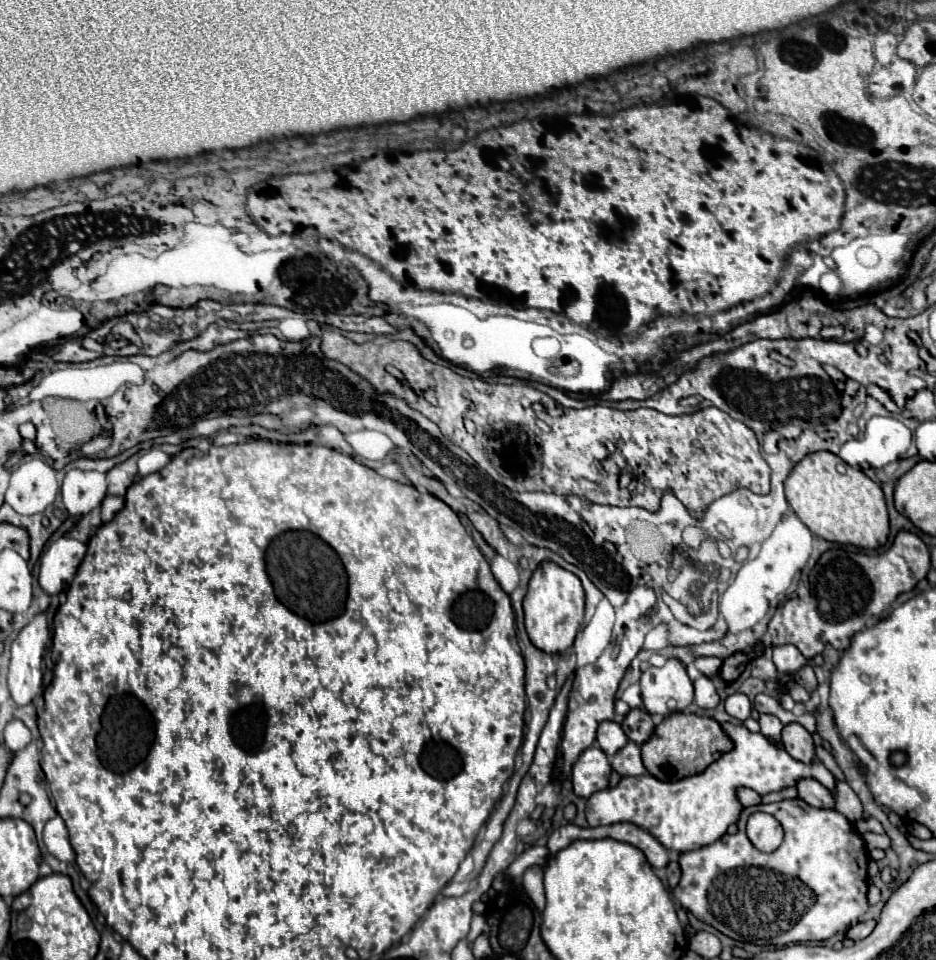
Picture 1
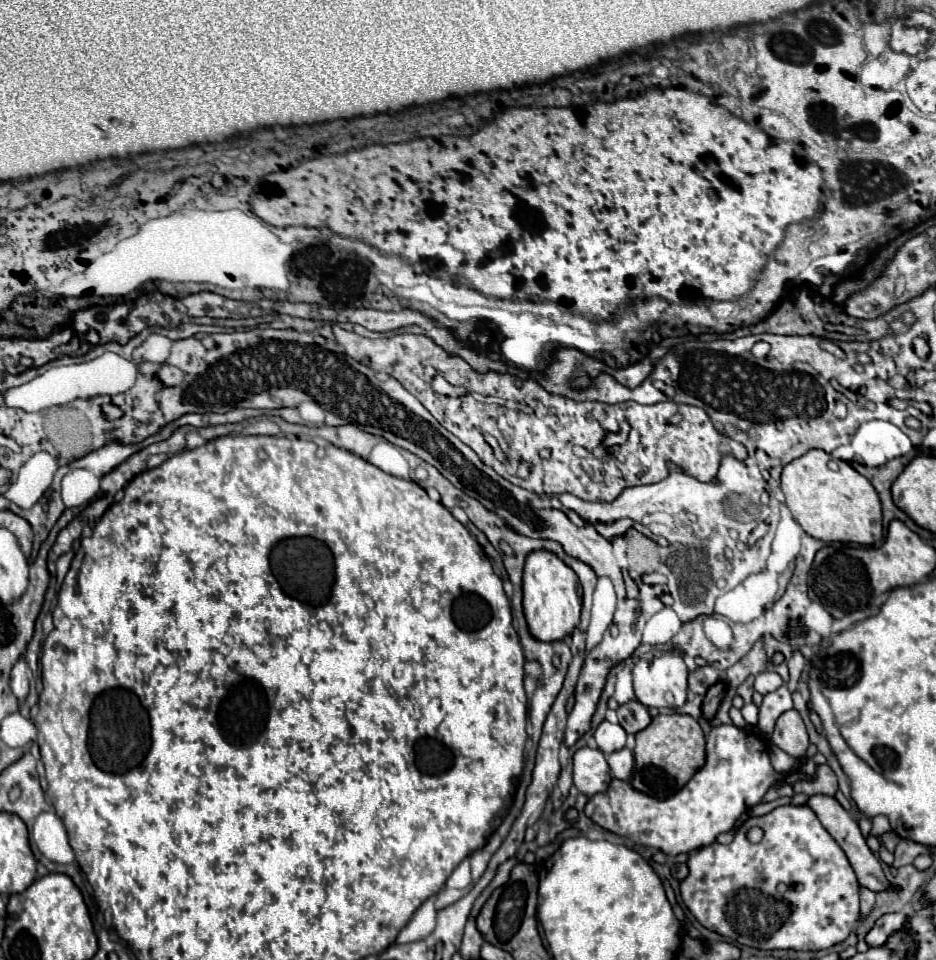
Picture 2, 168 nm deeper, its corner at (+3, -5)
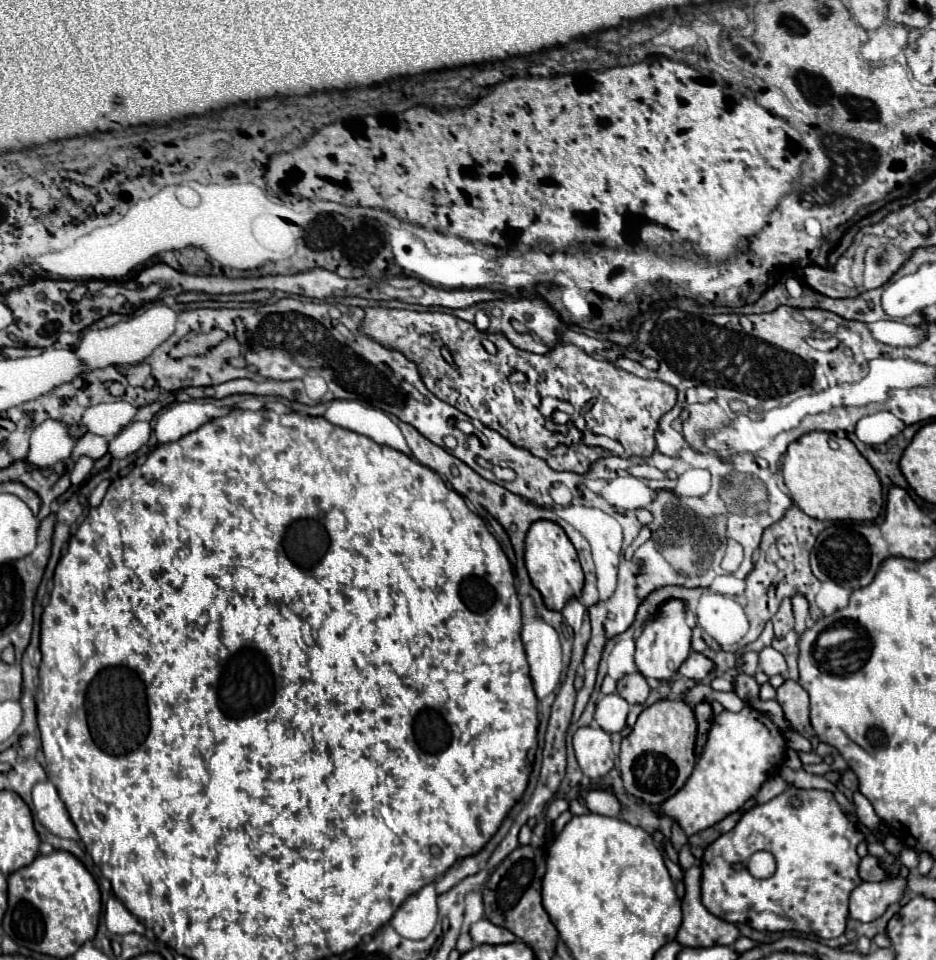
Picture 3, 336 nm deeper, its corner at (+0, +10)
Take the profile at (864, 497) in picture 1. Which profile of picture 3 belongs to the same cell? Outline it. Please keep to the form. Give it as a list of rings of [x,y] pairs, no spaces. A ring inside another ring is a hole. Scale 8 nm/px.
[[[810,431],[790,443],[784,453],[784,483],[792,501],[810,517],[820,521],[872,521],[882,509],[882,485],[872,465],[850,439],[838,439],[838,449],[828,445],[830,433]]]

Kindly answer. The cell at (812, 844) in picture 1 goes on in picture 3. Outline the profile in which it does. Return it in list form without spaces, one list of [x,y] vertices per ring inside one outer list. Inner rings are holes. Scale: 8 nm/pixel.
[[[790,785],[784,793],[770,799],[768,803],[748,809],[732,831],[720,835],[704,851],[702,903],[716,917],[730,923],[746,923],[758,931],[800,931],[816,935],[820,939],[840,937],[846,929],[848,897],[852,889],[856,889],[862,883],[858,875],[860,857],[856,853],[860,841],[864,841],[864,833],[848,821],[832,791],[798,789]],[[792,795],[798,795],[802,799],[802,807],[796,809],[790,805]],[[756,851],[768,851],[774,855],[776,871],[772,877],[756,879],[750,875],[746,861]]]

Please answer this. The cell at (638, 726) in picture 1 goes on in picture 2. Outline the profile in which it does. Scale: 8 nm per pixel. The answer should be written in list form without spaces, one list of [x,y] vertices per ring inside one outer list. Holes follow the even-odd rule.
[[[631,700],[623,706],[617,708],[617,716],[619,716],[619,724],[627,734],[637,734],[643,728],[647,728],[651,724],[651,716],[647,712],[647,708],[643,708],[643,704],[639,704],[637,700]]]

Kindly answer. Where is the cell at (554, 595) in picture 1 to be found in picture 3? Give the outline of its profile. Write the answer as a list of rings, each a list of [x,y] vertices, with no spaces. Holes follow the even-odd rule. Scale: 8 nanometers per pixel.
[[[538,519],[530,525],[526,533],[526,569],[532,583],[542,593],[548,609],[562,611],[562,607],[570,597],[580,597],[584,585],[584,573],[574,545],[570,543],[570,539],[566,537],[564,529],[558,523]]]

